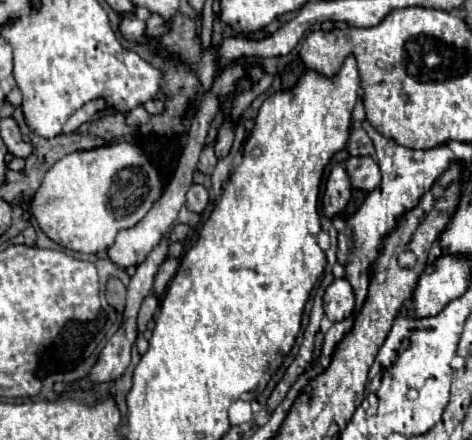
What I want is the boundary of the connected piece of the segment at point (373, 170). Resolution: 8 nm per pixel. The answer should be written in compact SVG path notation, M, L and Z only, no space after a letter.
M350 157L346 161L346 171L356 189L372 191L380 183L380 169L372 157Z

